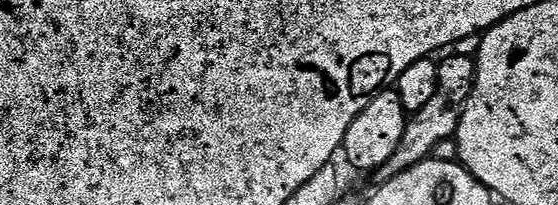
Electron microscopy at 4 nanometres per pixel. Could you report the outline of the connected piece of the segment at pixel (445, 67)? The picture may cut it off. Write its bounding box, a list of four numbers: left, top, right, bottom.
[378,54,476,180]

